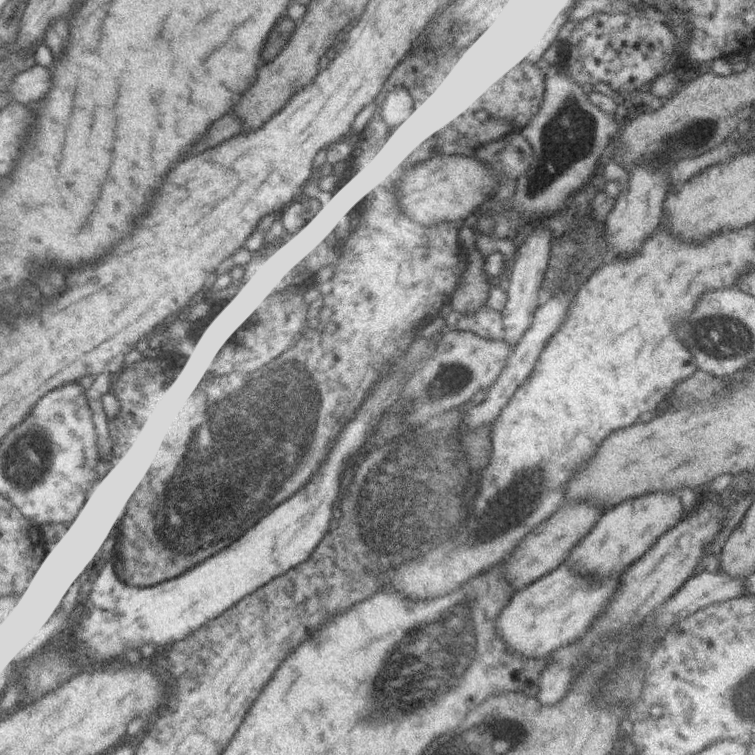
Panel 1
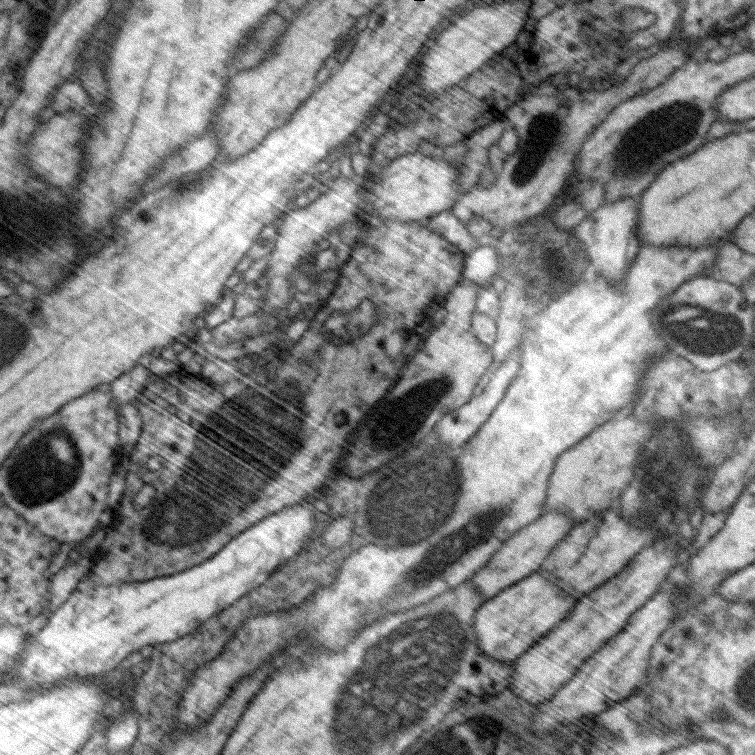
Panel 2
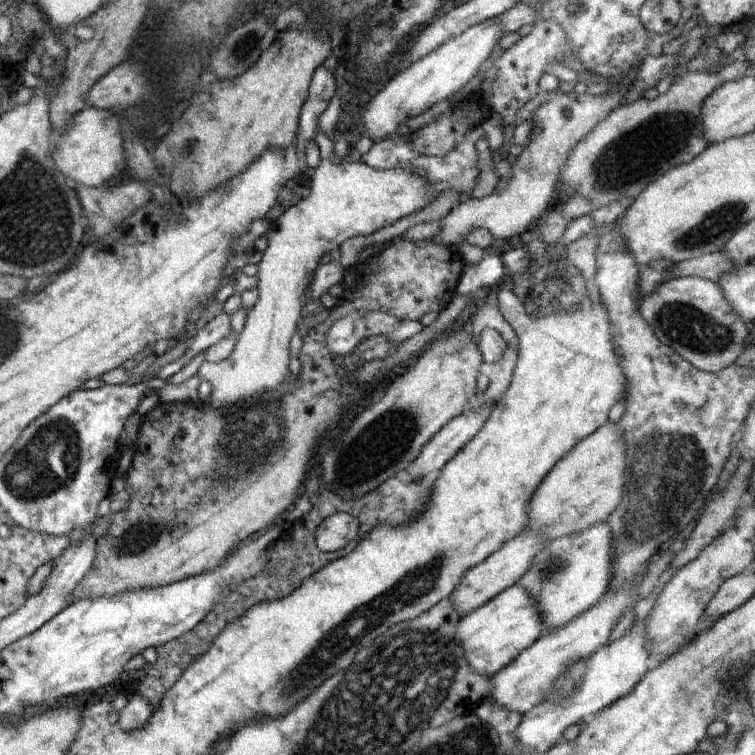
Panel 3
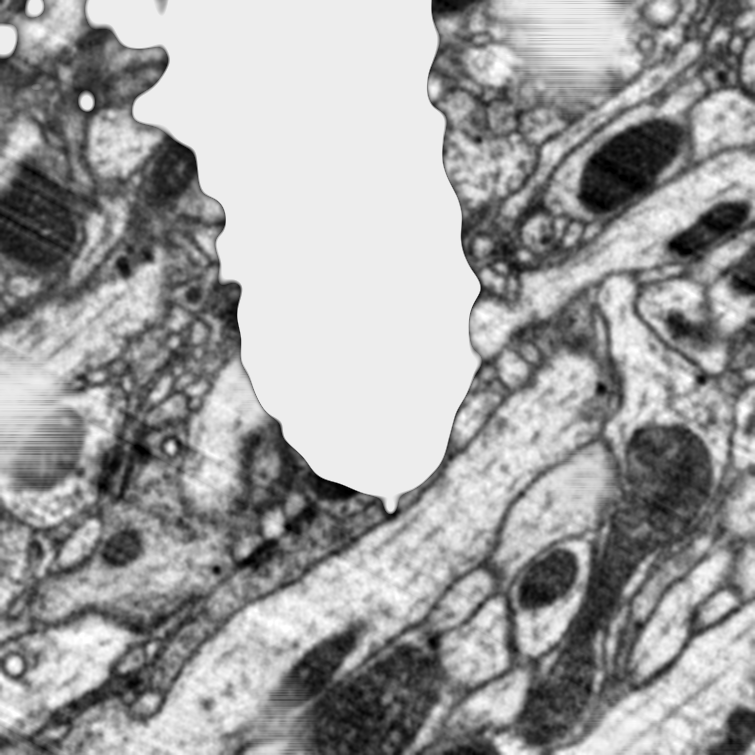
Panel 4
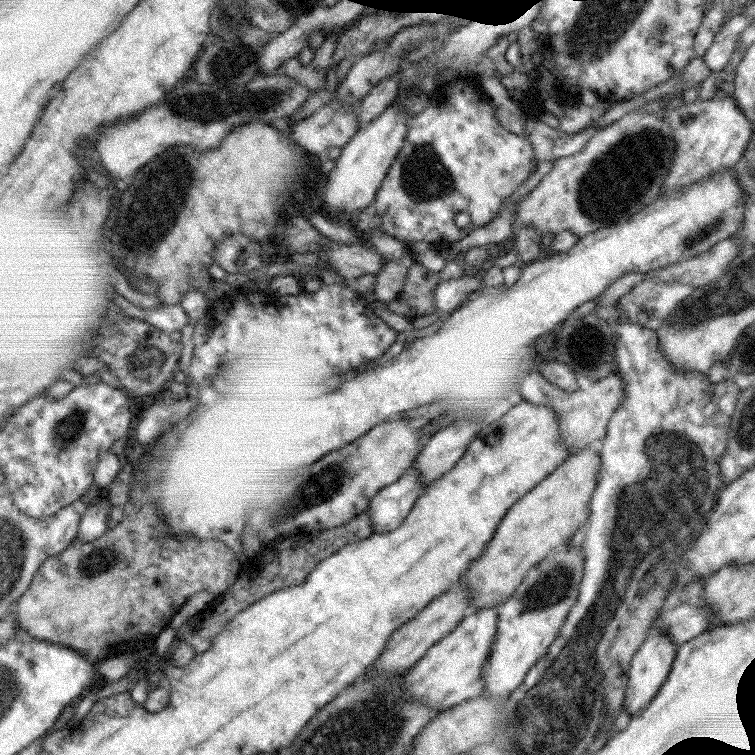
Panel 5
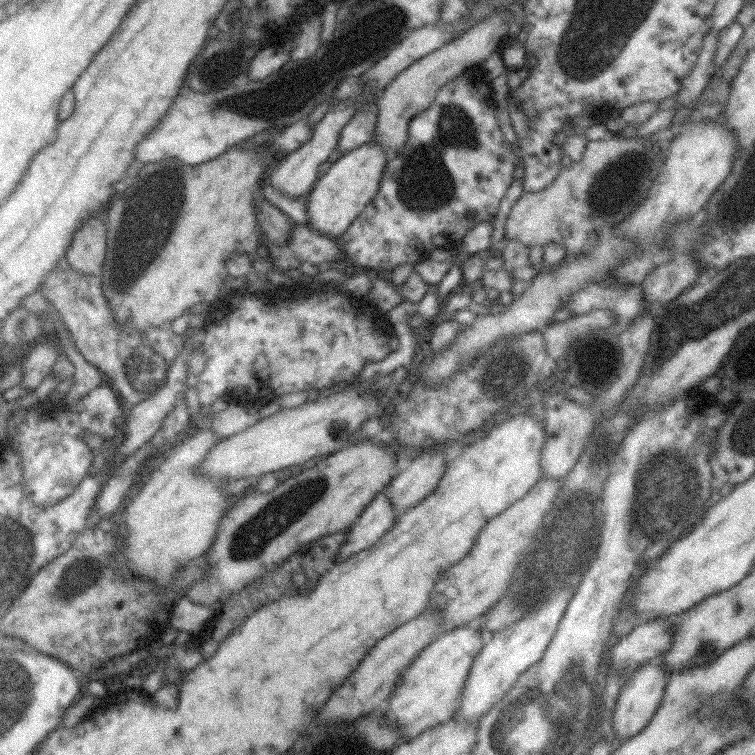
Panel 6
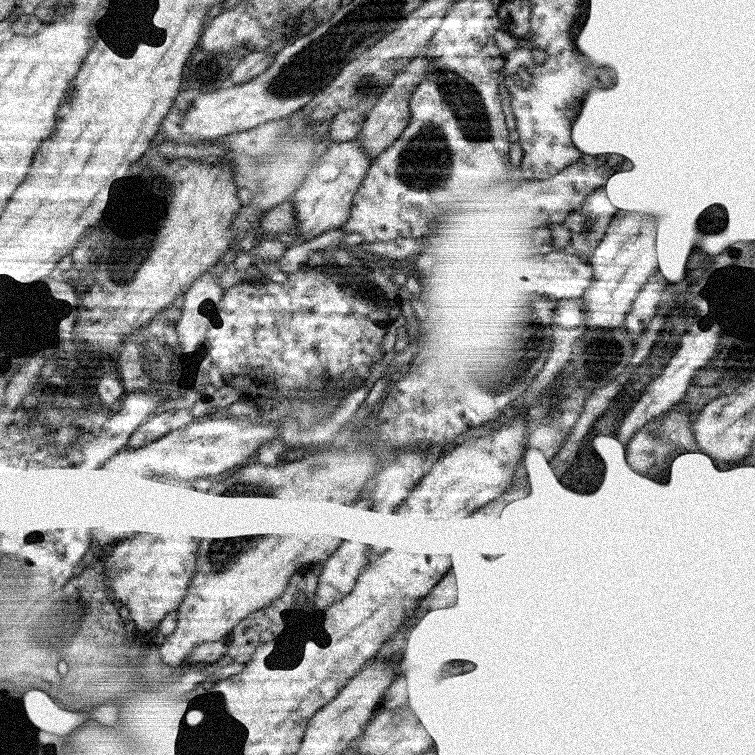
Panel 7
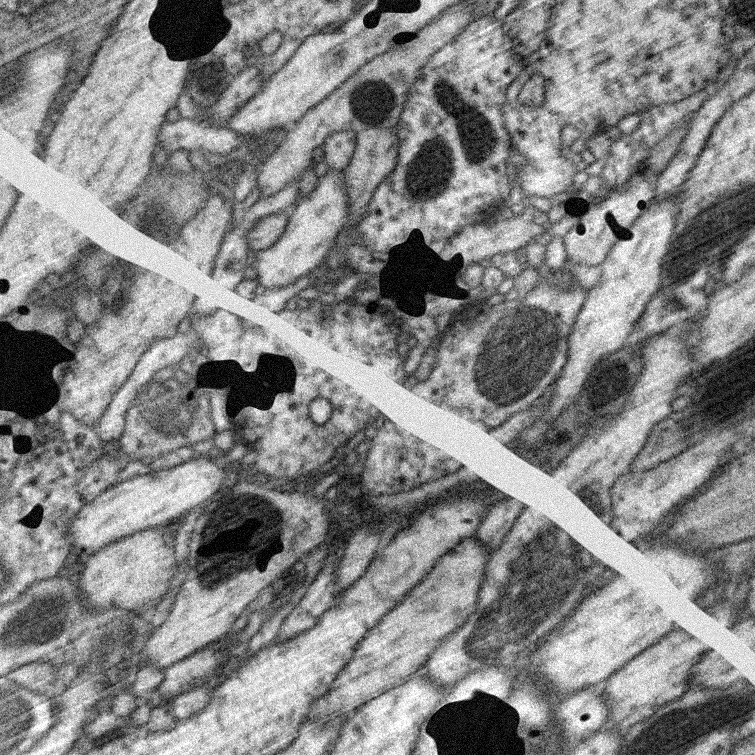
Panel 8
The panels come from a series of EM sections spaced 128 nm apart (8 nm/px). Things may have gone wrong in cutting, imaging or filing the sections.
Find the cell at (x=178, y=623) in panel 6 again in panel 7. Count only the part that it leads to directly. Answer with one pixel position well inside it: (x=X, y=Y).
(x=151, y=572)

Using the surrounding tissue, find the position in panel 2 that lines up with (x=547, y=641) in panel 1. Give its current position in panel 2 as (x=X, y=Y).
(x=537, y=632)

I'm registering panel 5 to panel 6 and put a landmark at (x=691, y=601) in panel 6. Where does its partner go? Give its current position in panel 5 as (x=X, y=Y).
(x=691, y=601)

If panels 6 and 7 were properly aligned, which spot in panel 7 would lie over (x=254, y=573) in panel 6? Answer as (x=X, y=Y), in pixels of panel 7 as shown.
(x=253, y=590)

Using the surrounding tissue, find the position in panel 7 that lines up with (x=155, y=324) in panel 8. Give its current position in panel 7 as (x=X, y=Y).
(x=163, y=292)

